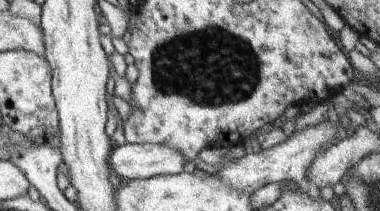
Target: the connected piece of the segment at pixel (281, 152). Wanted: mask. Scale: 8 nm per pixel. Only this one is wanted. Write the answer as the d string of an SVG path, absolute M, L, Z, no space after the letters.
M329 121L320 122L314 127L307 127L303 131L295 132L286 141L276 144L260 153L244 154L239 159L230 161L230 145L206 144L205 148L199 153L200 159L205 161L210 168L216 167L216 176L221 182L229 188L234 188L239 192L247 192L248 195L253 194L260 187L264 187L267 183L285 183L292 182L296 184L304 184L305 171L314 161L316 152L332 142L337 136L337 129L331 125Z

